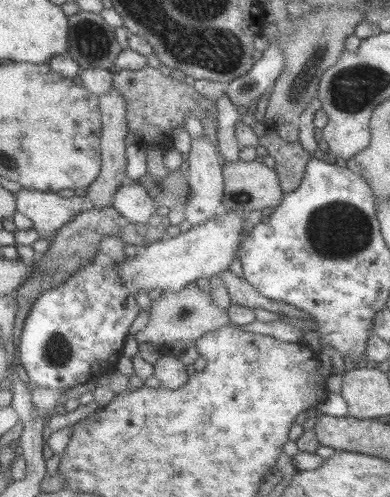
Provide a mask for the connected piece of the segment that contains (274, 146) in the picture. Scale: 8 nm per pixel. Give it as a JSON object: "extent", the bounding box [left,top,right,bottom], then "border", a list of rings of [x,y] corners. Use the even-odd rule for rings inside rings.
{"extent":[259,128,310,194],"border":[[[267,128],[264,136],[259,138],[259,144],[274,158],[276,166],[273,169],[279,176],[283,192],[287,194],[296,190],[310,160],[310,153],[302,147],[302,143],[299,140],[290,143],[279,136],[277,128]]]}

